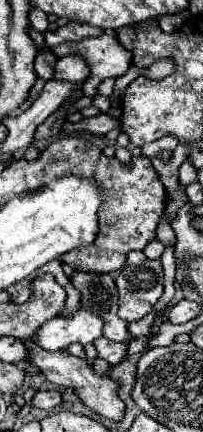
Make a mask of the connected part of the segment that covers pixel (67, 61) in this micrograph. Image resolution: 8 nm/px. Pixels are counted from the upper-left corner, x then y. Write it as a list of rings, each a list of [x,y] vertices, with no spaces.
[[[77,53],[61,57],[55,65],[55,79],[61,81],[83,81],[89,77],[89,73],[91,73],[89,63],[85,61],[85,57]]]

